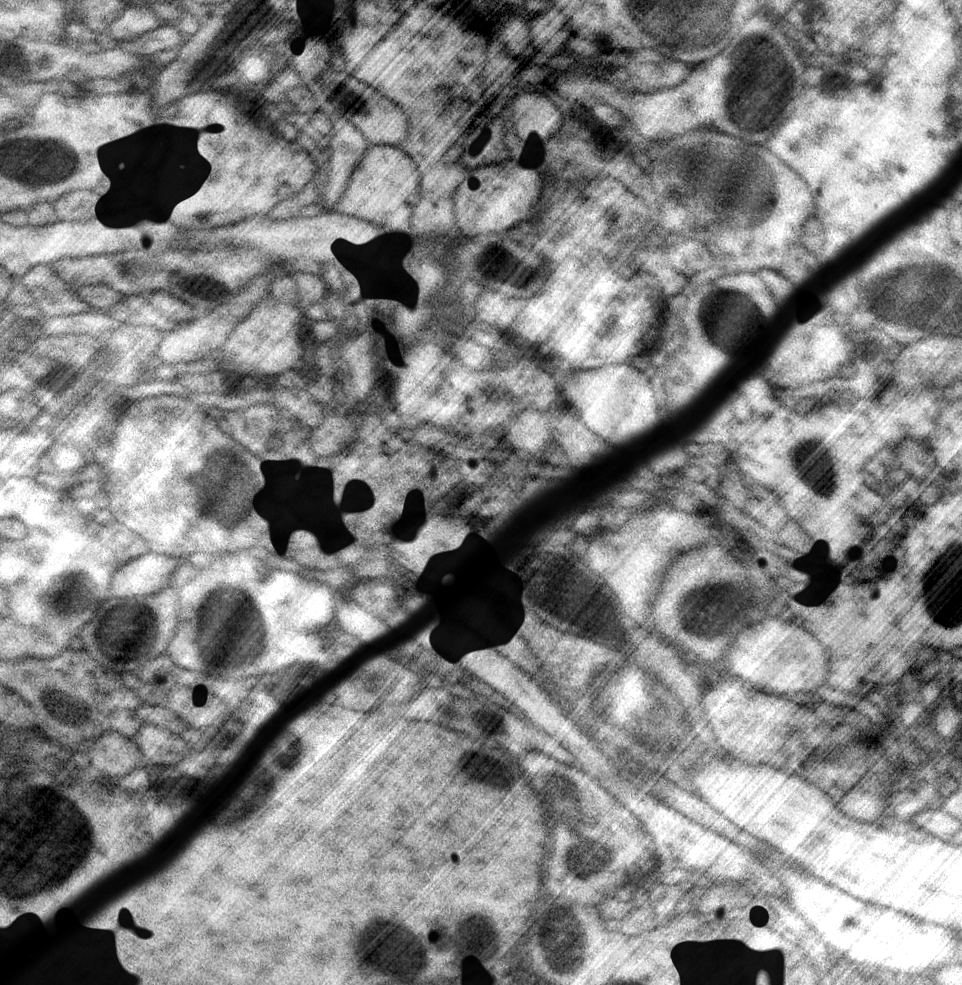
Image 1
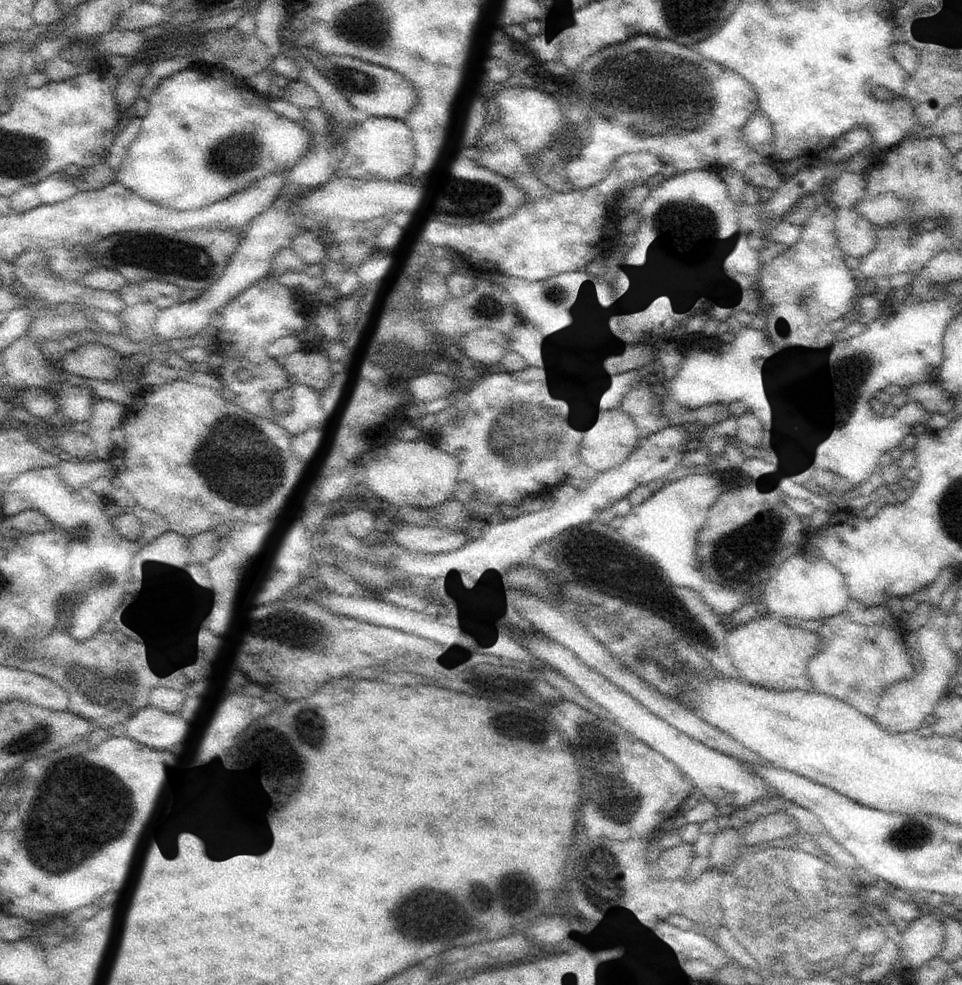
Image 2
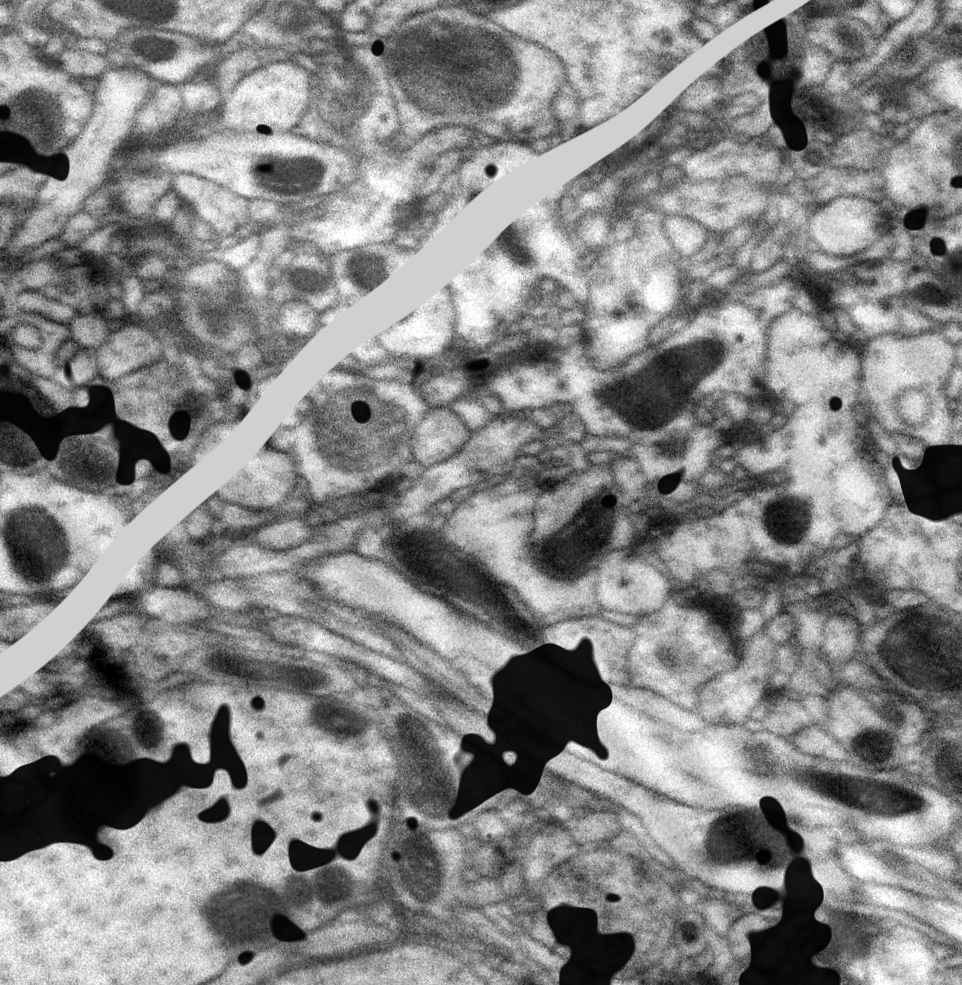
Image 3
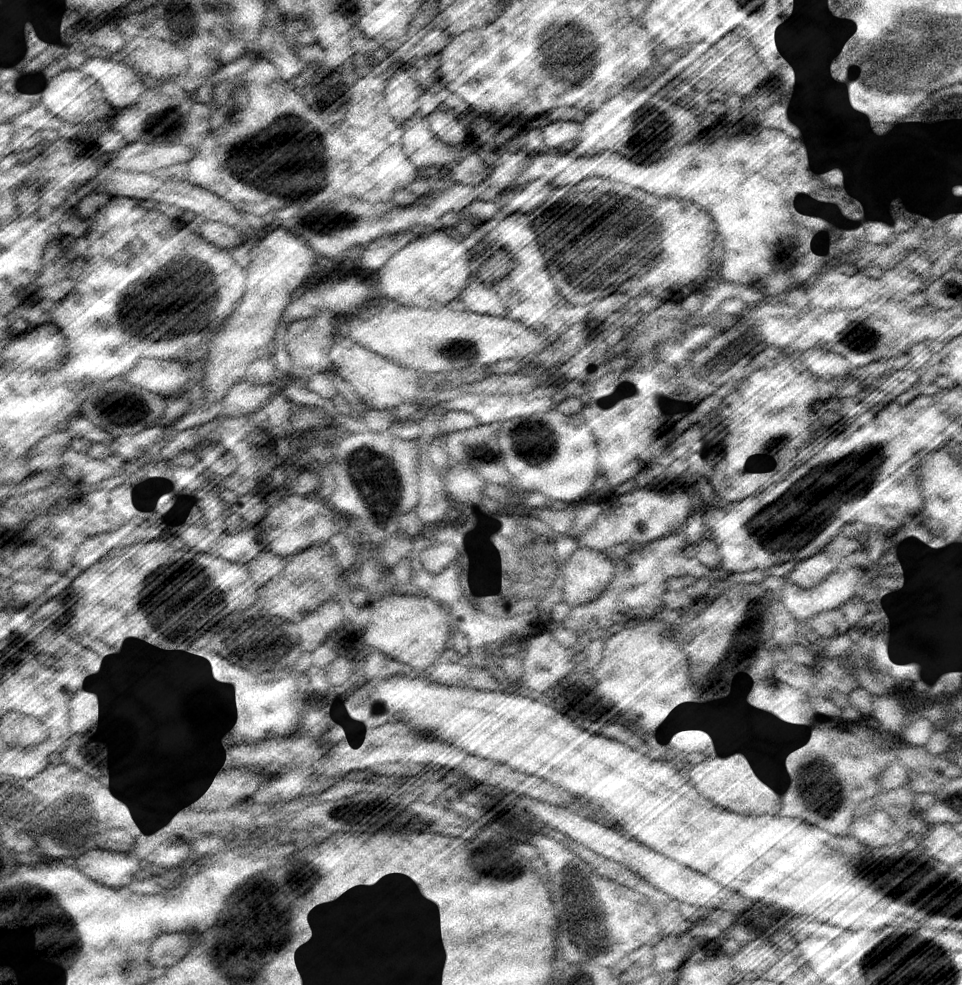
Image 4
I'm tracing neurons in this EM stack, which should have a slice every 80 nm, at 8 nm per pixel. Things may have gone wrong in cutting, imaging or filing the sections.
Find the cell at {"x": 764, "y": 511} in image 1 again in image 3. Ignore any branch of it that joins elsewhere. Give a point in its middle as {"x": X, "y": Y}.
{"x": 627, "y": 472}

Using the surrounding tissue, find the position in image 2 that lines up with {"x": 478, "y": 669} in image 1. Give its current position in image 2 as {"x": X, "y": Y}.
{"x": 512, "y": 638}

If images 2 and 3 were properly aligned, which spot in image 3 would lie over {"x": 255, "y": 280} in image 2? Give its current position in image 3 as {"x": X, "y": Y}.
{"x": 42, "y": 244}

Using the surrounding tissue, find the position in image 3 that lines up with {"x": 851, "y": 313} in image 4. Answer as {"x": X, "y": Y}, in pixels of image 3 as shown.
{"x": 712, "y": 182}

